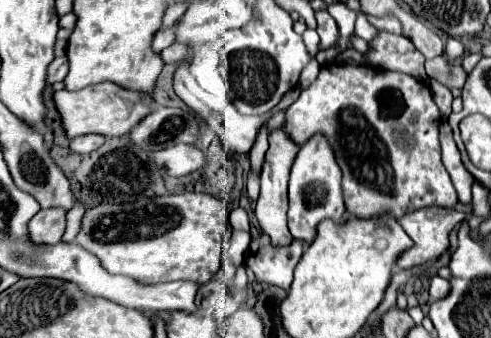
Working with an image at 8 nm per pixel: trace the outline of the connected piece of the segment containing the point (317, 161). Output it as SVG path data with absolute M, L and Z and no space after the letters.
M323 134L311 136L299 150L289 178L289 210L287 210L287 222L289 232L293 238L301 238L307 244L315 238L315 228L321 220L341 220L345 214L345 200L343 200L343 188L341 188L341 168L335 160L335 152L329 144L329 140Z

